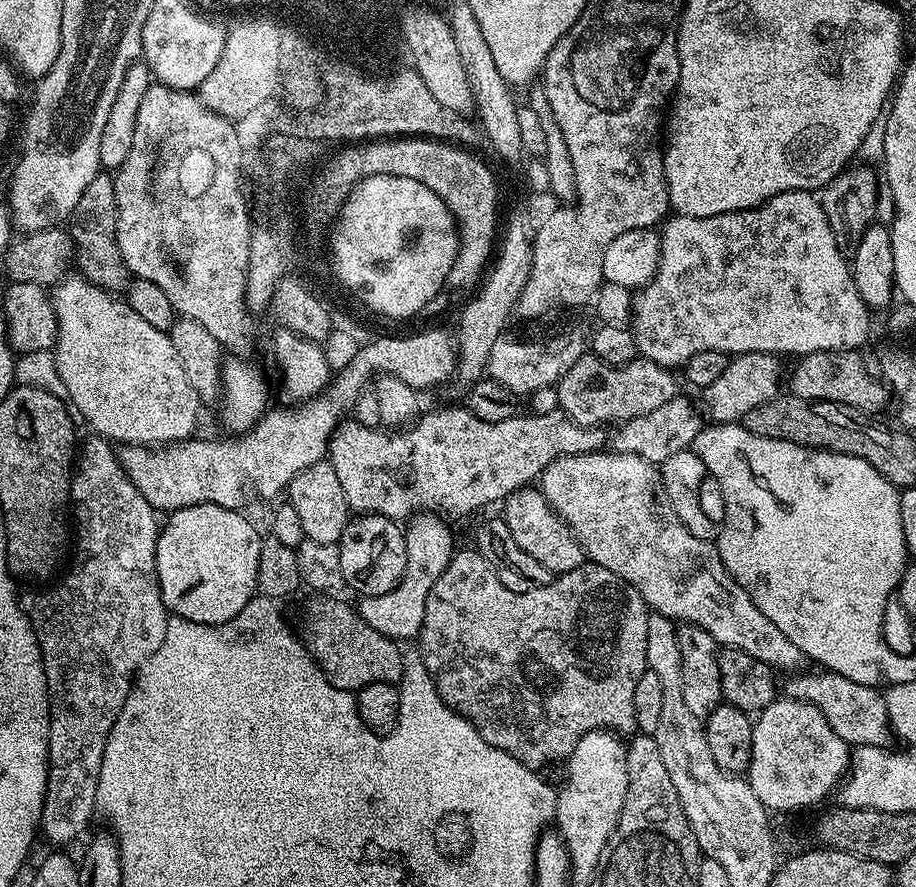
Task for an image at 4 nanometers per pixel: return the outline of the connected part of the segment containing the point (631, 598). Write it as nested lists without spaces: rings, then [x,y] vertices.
[[[468,546],[465,552],[457,551],[442,571],[433,589],[426,599],[425,620],[422,622],[418,635],[418,651],[426,670],[436,682],[436,689],[441,701],[447,704],[451,711],[459,714],[463,719],[469,720],[474,730],[487,744],[494,746],[497,752],[510,754],[514,760],[522,762],[527,768],[544,770],[547,764],[556,764],[567,761],[568,755],[574,746],[587,734],[611,730],[617,734],[632,734],[637,731],[634,718],[634,686],[638,686],[638,678],[648,671],[646,662],[646,622],[648,621],[649,607],[622,578],[618,578],[610,570],[591,562],[580,564],[574,570],[553,575],[550,583],[541,588],[529,587],[527,590],[517,590],[509,586],[498,575],[497,569],[488,563],[475,547]]]

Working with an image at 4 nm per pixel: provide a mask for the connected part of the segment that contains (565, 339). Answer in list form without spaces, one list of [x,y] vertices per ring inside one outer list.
[[[564,332],[545,344],[523,344],[520,340],[511,340],[511,335],[505,334],[494,342],[490,349],[490,358],[486,369],[487,379],[506,386],[516,393],[517,397],[524,397],[526,392],[537,393],[539,390],[548,390],[555,385],[556,381],[564,376],[578,358],[585,355],[586,336],[580,332]]]

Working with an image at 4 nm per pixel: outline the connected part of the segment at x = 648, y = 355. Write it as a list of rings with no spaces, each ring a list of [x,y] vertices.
[[[783,192],[770,198],[765,204],[757,208],[747,208],[741,212],[723,212],[713,216],[678,216],[669,215],[659,229],[660,234],[660,261],[658,270],[649,284],[639,289],[638,295],[633,299],[630,319],[630,331],[636,340],[637,353],[643,359],[652,360],[655,364],[669,370],[679,369],[694,354],[701,350],[718,350],[729,354],[741,352],[770,352],[785,354],[796,352],[797,357],[808,352],[834,350],[863,349],[868,340],[868,331],[872,328],[873,313],[862,302],[858,290],[854,286],[854,278],[849,261],[845,253],[836,245],[834,230],[830,230],[830,222],[822,210],[819,199],[812,192]]]

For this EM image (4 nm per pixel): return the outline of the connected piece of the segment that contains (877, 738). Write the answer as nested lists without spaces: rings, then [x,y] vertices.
[[[827,670],[816,672],[801,671],[793,675],[788,684],[786,696],[813,704],[825,715],[826,722],[849,746],[869,744],[883,748],[891,745],[894,733],[888,723],[888,703],[884,700],[884,692],[879,688],[862,686],[858,682],[850,682],[850,678],[842,678],[842,674]]]

